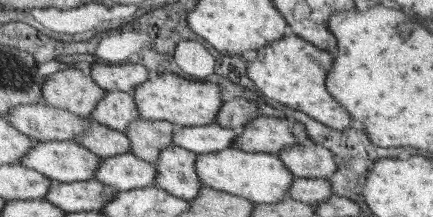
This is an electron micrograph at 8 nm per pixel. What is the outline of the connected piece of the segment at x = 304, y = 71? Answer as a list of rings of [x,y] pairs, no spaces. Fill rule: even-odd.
[[[290,33],[255,51],[258,55],[254,61],[247,63],[247,76],[254,81],[256,90],[294,110],[304,112],[330,128],[350,128],[354,118],[335,101],[326,86],[329,67],[335,59],[333,53],[319,49],[306,39]]]

